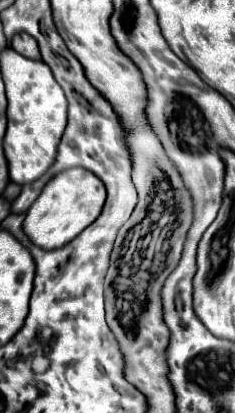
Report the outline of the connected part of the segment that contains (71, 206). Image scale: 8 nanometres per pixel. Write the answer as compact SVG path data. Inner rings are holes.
M67 169L55 175L37 201L29 207L23 229L29 239L43 249L57 249L77 237L85 227L89 227L103 209L105 203L105 185L103 181L87 169Z

